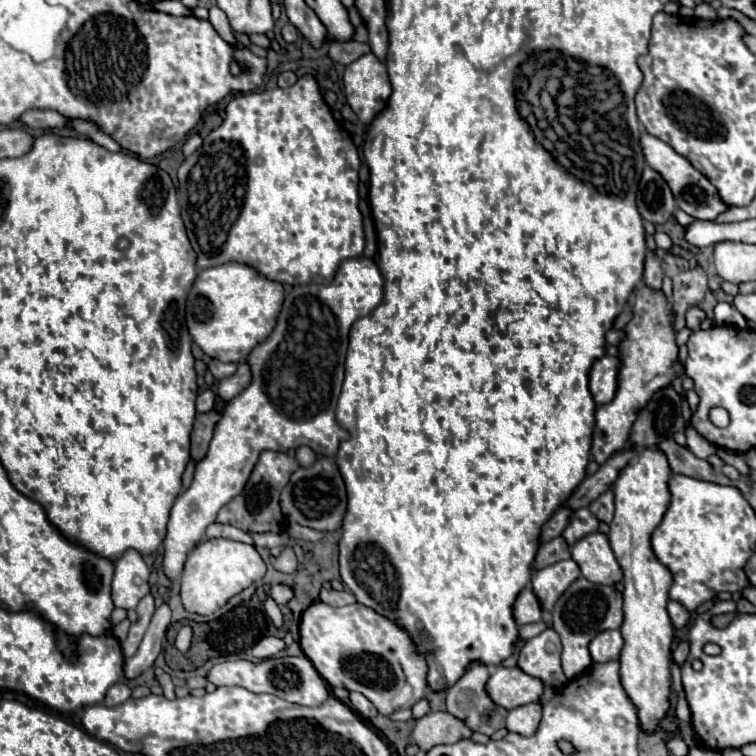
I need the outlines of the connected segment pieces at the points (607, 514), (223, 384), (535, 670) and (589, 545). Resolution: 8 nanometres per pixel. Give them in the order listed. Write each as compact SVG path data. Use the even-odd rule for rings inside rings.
M605 491L603 495L599 495L599 497L589 505L589 511L591 511L599 521L611 523L611 519L613 519L613 491Z
M245 363L239 365L237 373L231 375L231 377L225 377L219 381L217 385L217 395L225 401L233 399L235 395L241 393L241 389L245 389L245 385L249 385L249 367Z
M549 627L541 635L529 639L519 651L519 663L525 673L543 679L547 685L559 689L567 677L561 671L561 641ZM553 645L553 649L549 649Z
M585 535L571 547L571 557L577 561L583 577L599 585L615 585L623 579L621 567L613 555L607 535Z

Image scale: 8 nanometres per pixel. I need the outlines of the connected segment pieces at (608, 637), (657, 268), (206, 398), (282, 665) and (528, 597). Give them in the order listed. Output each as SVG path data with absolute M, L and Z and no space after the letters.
M601 631L591 643L589 651L593 661L611 661L617 659L623 649L623 637L619 631Z
M647 253L647 261L645 261L645 275L643 275L643 285L651 287L653 291L661 289L661 279L663 279L663 269L661 269L661 261L655 253Z
M203 389L197 397L197 411L199 413L205 413L205 411L211 411L213 409L213 403L215 403L215 393L213 389Z
M301 655L301 657L271 657L271 659L263 659L259 663L245 661L245 659L223 661L223 663L213 665L209 669L209 673L205 675L205 679L217 687L219 685L239 685L251 693L271 693L271 695L277 695L289 703L307 705L307 707L317 707L329 697L327 683L321 679L317 669L305 655Z
M525 587L519 597L517 597L517 605L513 607L513 613L517 617L519 625L527 625L527 623L537 623L543 617L543 609L541 609L541 601L537 599L537 595L533 593L531 587Z

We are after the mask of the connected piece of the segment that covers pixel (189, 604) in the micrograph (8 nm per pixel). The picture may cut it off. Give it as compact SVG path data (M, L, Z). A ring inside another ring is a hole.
M205 539L187 555L181 575L181 601L189 613L209 615L223 607L233 595L263 579L265 563L257 549L249 543L231 539Z

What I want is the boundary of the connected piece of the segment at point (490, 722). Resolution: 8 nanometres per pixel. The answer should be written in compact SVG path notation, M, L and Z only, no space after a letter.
M473 663L469 671L447 691L447 711L461 717L473 731L493 735L505 727L507 709L493 703L487 693L487 679L491 671Z

